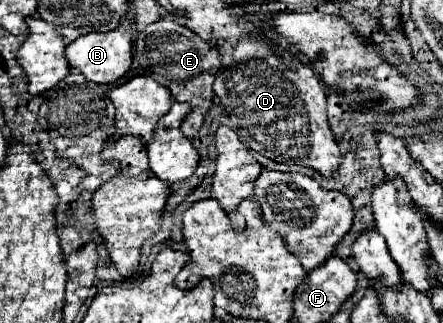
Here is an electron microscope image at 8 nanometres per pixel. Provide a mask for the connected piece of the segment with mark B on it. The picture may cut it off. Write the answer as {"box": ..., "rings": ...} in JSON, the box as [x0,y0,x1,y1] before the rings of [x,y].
{"box":[65,21,133,85],"rings":[[[121,21],[119,27],[113,31],[81,35],[79,39],[71,41],[65,47],[65,59],[71,69],[83,73],[93,83],[103,83],[103,85],[113,83],[131,69],[131,55],[133,55],[133,35],[131,33],[133,33],[133,27]]]}

